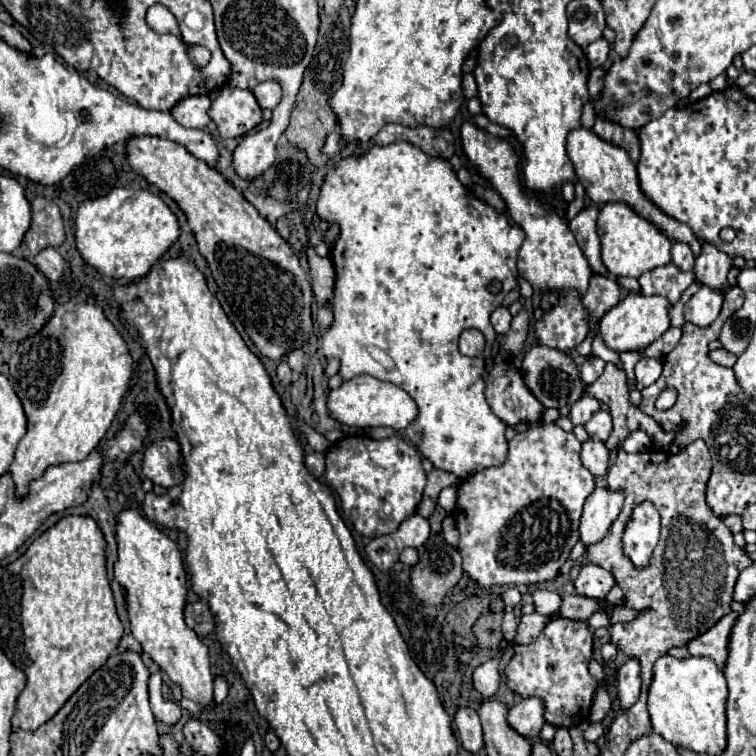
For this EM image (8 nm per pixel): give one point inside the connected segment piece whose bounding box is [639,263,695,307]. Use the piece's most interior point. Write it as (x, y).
(668, 281)

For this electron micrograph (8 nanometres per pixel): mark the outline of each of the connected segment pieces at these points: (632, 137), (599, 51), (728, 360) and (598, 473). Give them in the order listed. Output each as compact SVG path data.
M599 119L599 121L595 123L593 131L595 131L595 135L601 137L603 141L613 143L613 145L625 149L625 151L629 153L629 157L633 159L633 163L639 159L641 149L639 149L639 141L637 141L637 133L635 133L635 131L623 129L621 125L609 123L609 121L603 121L603 119Z
M601 37L601 39L593 41L593 43L585 49L587 59L589 59L589 65L591 65L591 67L601 67L601 65L607 61L609 51L611 51L611 45L609 45L607 39Z
M723 349L709 351L709 359L715 361L715 363L719 363L719 365L725 365L725 367L731 367L731 365L737 361L737 357L733 357L731 353L727 353L727 351L723 351Z
M585 441L581 449L581 463L593 473L593 477L603 477L609 469L609 451L603 441Z

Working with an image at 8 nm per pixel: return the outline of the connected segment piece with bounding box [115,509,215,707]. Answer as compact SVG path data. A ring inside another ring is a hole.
M133 509L119 515L117 545L119 559L115 563L115 577L127 591L127 613L133 637L143 645L143 651L171 677L171 681L181 687L183 697L203 707L215 705L209 651L183 619L187 591L183 557L177 545Z

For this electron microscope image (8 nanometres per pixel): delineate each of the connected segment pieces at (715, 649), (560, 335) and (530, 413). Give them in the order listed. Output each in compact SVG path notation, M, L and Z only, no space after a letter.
M731 611L729 615L725 615L721 621L717 621L707 633L703 633L701 637L693 639L687 649L693 657L709 657L715 661L715 665L723 671L725 663L727 663L727 645L729 645L729 635L731 629L737 621L739 613Z
M575 291L565 293L559 299L559 305L553 307L549 313L545 313L541 321L535 323L535 335L537 335L541 345L547 345L547 347L553 347L553 349L559 349L559 351L569 351L571 347L577 347L587 337L585 317L587 317L587 313L581 305L581 297Z
M499 363L491 369L485 397L493 413L507 425L535 423L545 411L543 403L527 389L521 371L513 363Z

